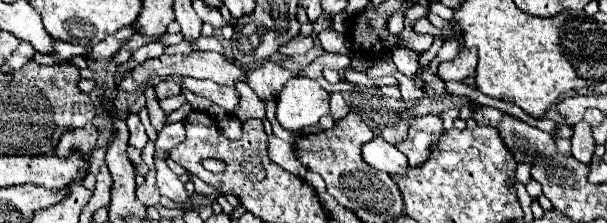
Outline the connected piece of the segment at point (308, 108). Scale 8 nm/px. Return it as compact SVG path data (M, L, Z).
M291 78L285 88L281 90L279 98L277 98L277 122L291 132L299 132L305 126L317 124L321 116L329 114L329 92L323 90L315 80L311 78Z

